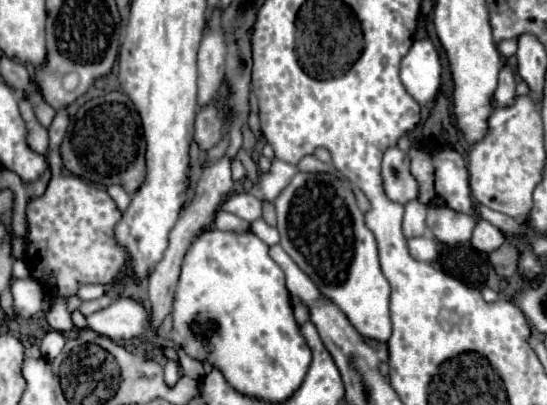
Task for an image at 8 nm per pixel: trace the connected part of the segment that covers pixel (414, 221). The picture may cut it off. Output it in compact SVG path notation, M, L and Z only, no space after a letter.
M416 199L404 205L404 221L402 221L402 233L406 239L410 237L422 237L426 233L426 207L418 203Z

